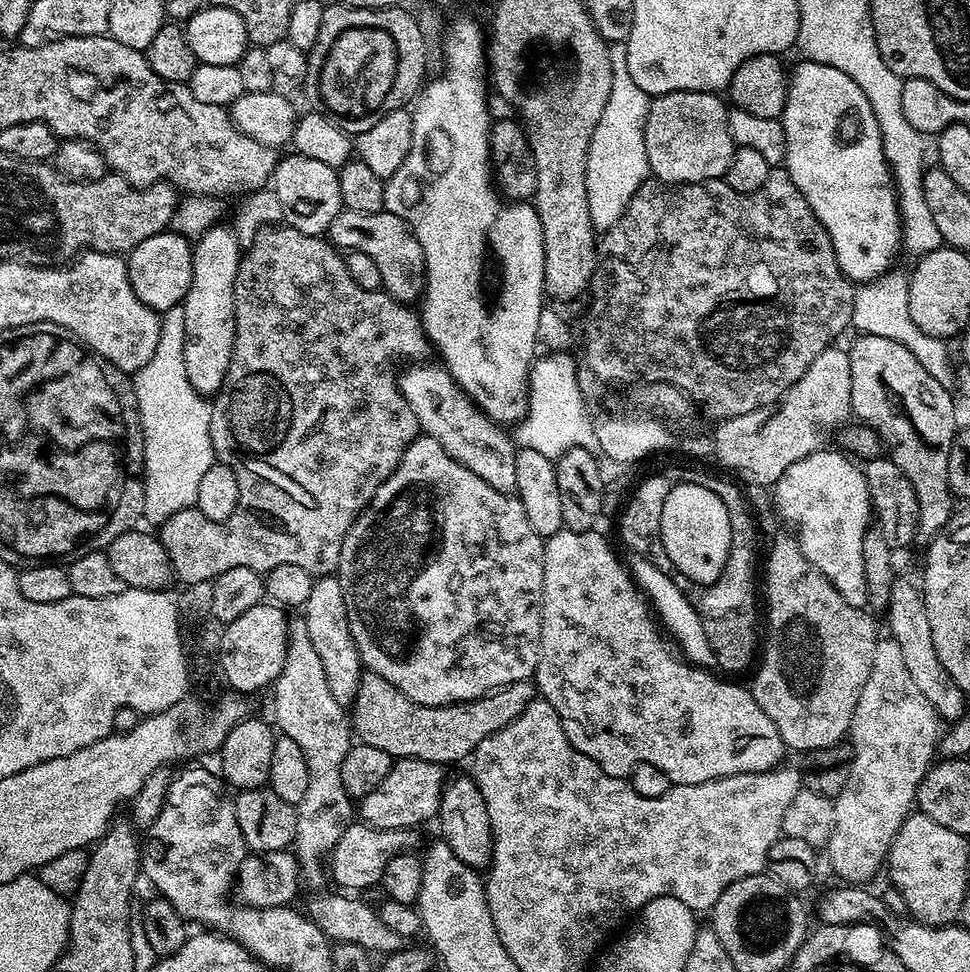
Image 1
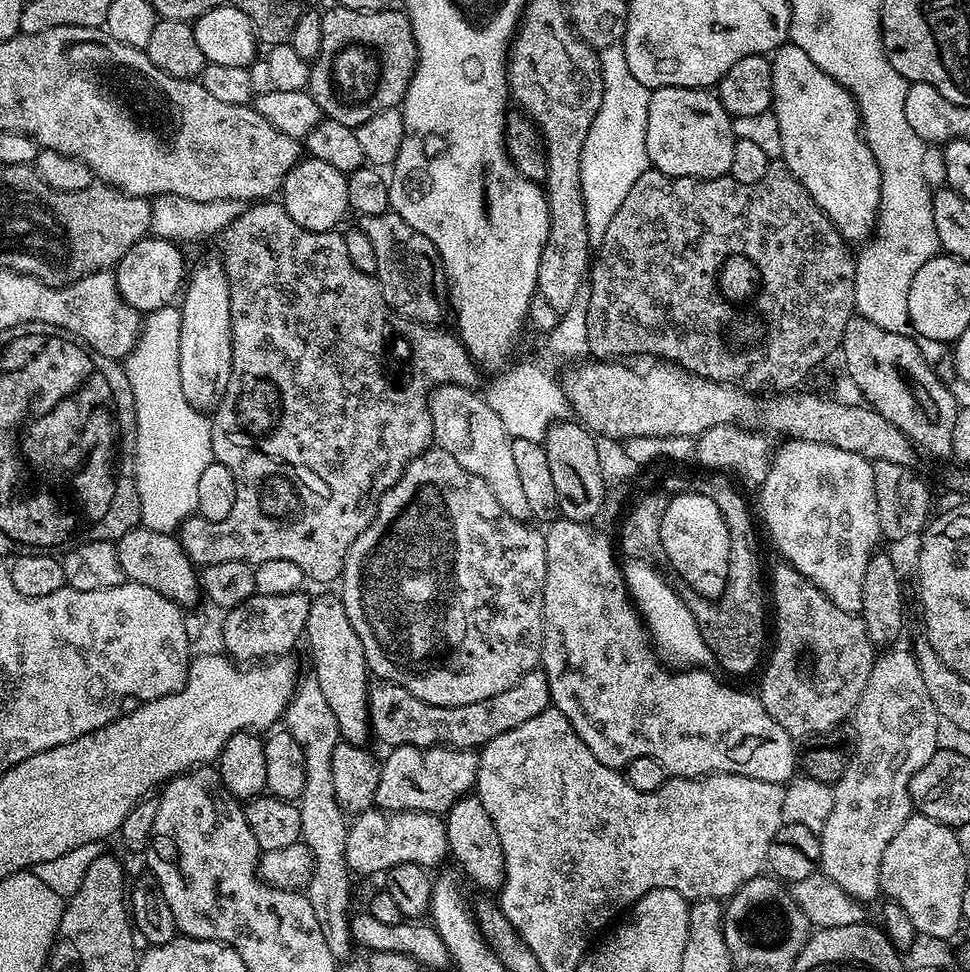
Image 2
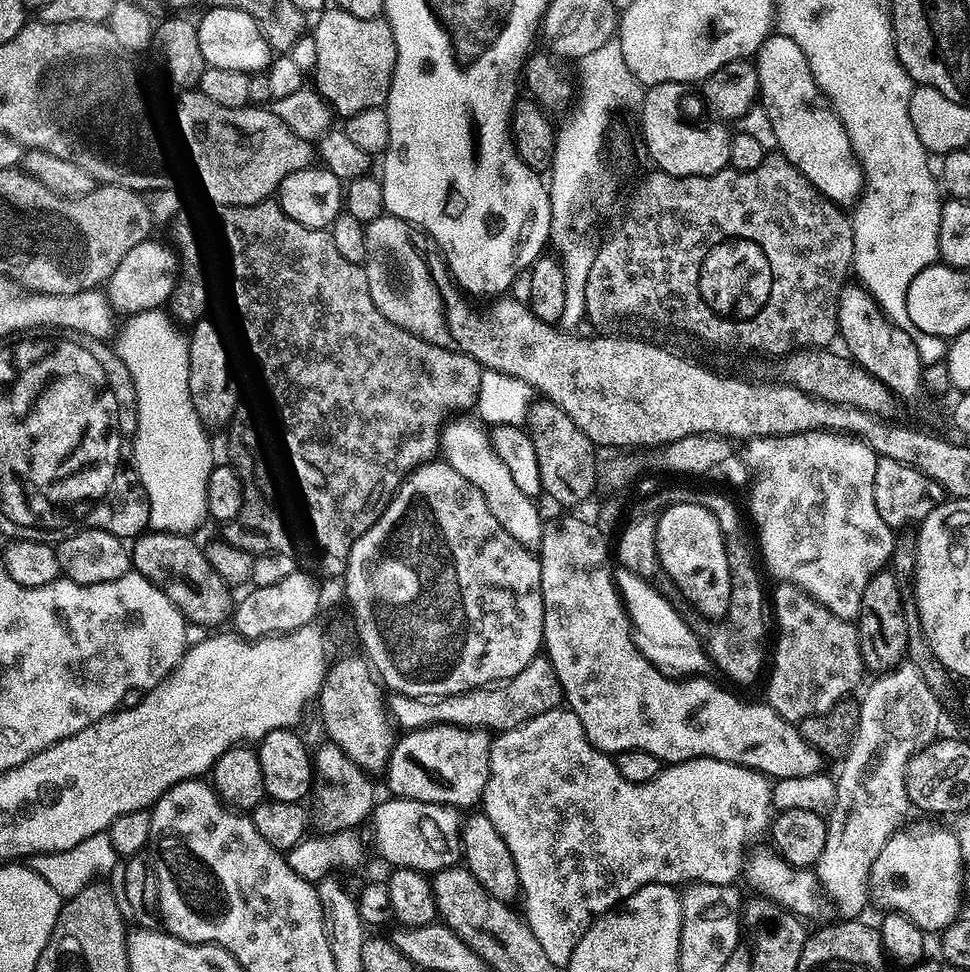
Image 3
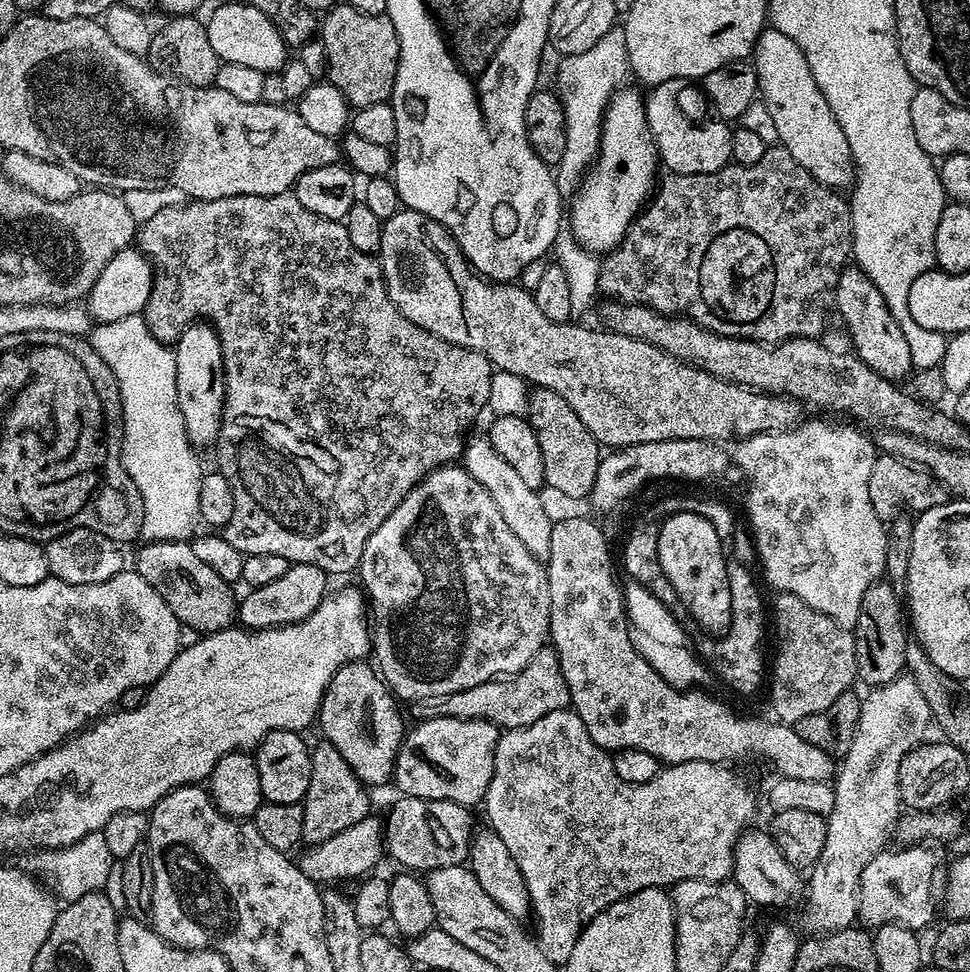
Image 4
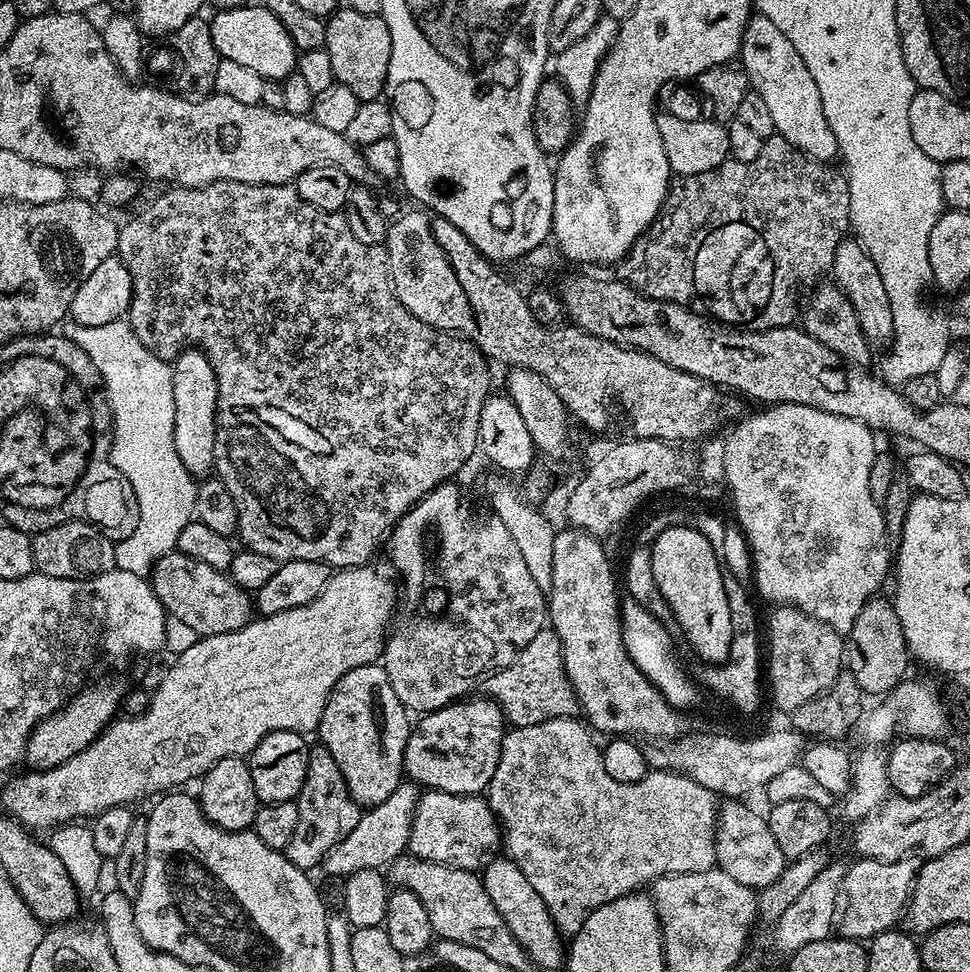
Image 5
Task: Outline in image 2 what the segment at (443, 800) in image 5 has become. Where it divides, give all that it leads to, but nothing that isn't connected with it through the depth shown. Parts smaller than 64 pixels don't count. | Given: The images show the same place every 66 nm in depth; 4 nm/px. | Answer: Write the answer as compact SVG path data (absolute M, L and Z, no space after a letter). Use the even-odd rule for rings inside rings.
M369 810L361 812L349 823L348 837L344 857L349 869L353 873L361 872L364 876L372 876L375 872L383 873L399 864L420 864L432 870L435 864L449 859L448 838L443 819L435 812L385 812L383 810Z

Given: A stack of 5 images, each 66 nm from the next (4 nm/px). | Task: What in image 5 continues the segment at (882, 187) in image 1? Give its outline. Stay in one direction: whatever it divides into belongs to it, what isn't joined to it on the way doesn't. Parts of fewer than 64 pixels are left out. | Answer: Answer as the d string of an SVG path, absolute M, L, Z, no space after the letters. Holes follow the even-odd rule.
M759 14L748 17L748 25L742 34L739 63L743 64L751 91L762 94L770 115L774 117L776 135L786 138L792 147L803 152L809 160L832 162L837 159L838 149L834 130L828 128L826 114L822 114L822 97L818 95L818 85L810 78L802 54L794 50L794 45L770 18Z

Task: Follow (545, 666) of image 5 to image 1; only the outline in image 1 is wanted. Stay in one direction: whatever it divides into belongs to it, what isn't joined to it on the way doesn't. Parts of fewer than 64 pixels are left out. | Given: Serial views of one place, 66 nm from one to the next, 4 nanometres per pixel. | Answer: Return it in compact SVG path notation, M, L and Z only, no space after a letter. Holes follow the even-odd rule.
M361 671L360 681L356 686L356 696L350 705L350 732L359 743L374 746L374 750L386 750L386 754L396 760L421 760L431 764L449 766L455 760L467 761L476 747L490 734L502 730L514 718L518 718L526 710L526 706L537 699L538 689L535 683L520 680L516 684L499 689L479 700L464 700L461 704L443 704L442 706L426 706L406 698L392 684L381 679L376 672Z

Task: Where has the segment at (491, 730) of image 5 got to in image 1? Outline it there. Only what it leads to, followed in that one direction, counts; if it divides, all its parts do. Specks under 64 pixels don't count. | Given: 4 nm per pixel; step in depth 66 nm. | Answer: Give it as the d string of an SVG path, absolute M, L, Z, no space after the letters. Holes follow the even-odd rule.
M396 760L390 774L358 804L358 816L372 828L411 828L428 820L440 811L440 795L446 785L445 769L439 764L421 760Z

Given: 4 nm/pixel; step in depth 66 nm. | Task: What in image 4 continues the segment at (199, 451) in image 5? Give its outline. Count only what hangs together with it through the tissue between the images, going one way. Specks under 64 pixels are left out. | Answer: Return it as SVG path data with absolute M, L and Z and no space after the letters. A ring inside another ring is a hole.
M207 322L189 323L175 341L176 381L178 400L182 410L184 425L188 427L188 437L193 445L210 445L219 438L220 423L224 408L224 359L220 339Z

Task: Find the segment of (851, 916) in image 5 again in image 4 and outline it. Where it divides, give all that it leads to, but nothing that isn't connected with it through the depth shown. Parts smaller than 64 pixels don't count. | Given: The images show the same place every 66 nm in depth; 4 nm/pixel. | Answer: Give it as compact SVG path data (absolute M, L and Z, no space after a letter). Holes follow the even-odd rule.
M917 842L911 846L899 846L893 852L882 850L862 870L860 879L859 919L868 926L896 923L922 930L936 916L936 900L932 891L936 888L936 867L940 860L935 847Z

